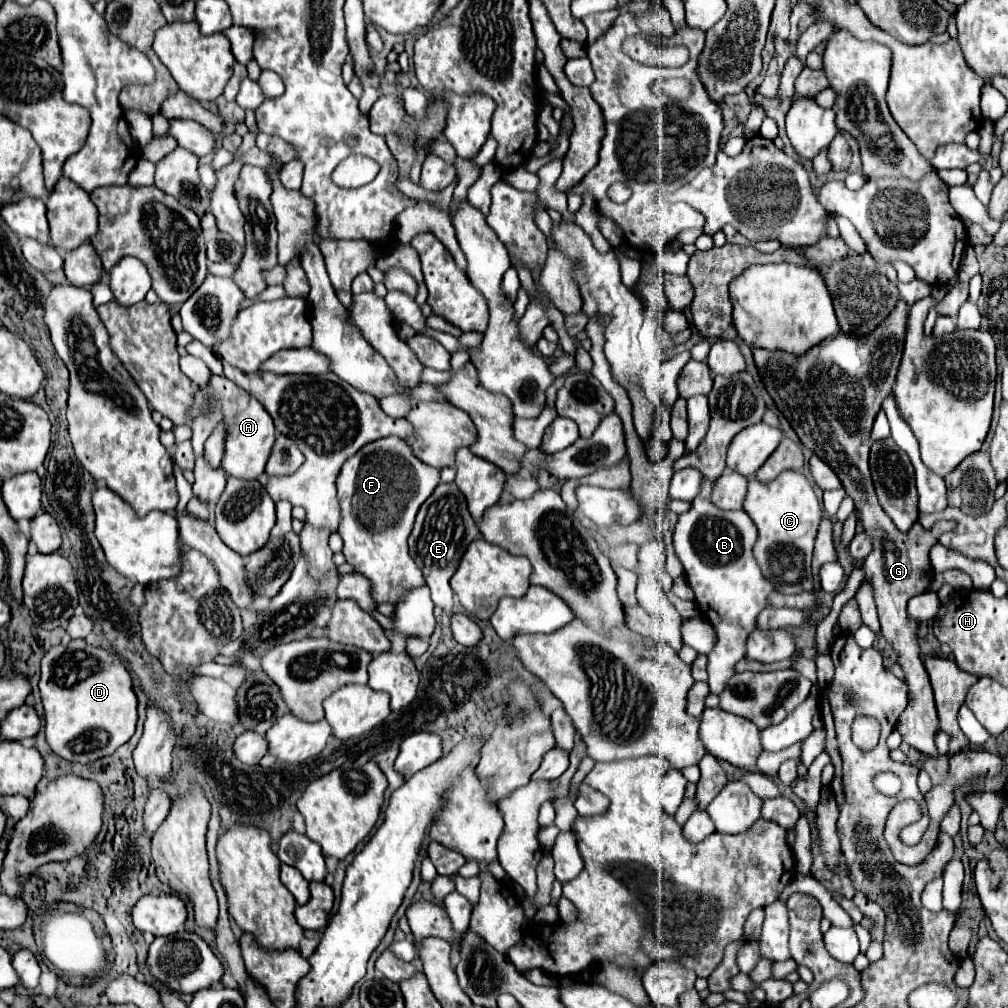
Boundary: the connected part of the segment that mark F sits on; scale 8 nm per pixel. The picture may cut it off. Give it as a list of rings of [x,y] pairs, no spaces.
[[[380,438],[348,458],[338,474],[338,502],[342,520],[338,534],[344,540],[346,562],[372,582],[378,604],[398,604],[400,598],[424,584],[422,570],[408,554],[408,536],[420,504],[440,482],[440,470],[424,464],[400,438]]]

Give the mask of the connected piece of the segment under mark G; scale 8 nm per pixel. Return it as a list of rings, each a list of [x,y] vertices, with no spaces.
[[[900,300],[886,322],[882,322],[882,326],[878,326],[874,334],[866,338],[854,338],[838,332],[836,336],[814,346],[810,352],[806,352],[806,356],[762,348],[752,348],[752,354],[762,382],[766,384],[768,394],[774,398],[778,410],[788,418],[802,444],[836,472],[846,494],[854,498],[864,530],[870,530],[870,534],[874,534],[874,550],[864,560],[862,568],[866,570],[866,578],[872,580],[882,634],[892,644],[898,656],[898,664],[904,670],[904,680],[908,684],[910,696],[906,710],[898,718],[896,730],[902,734],[904,742],[908,742],[916,750],[936,756],[938,752],[934,746],[934,736],[938,732],[938,714],[934,706],[932,686],[924,662],[920,660],[920,622],[908,616],[908,600],[912,596],[924,594],[934,580],[928,552],[938,542],[938,536],[932,530],[924,530],[918,522],[910,528],[910,532],[900,532],[890,522],[886,512],[878,506],[868,470],[870,430],[882,406],[882,400],[892,392],[896,380],[904,350],[908,308],[910,306]]]

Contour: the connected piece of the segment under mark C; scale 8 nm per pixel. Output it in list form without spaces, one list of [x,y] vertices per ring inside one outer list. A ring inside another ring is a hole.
[[[788,470],[768,484],[748,478],[744,510],[756,522],[758,528],[754,558],[762,568],[764,578],[782,594],[812,592],[812,544],[818,532],[818,524],[822,520],[822,508],[804,474]]]

